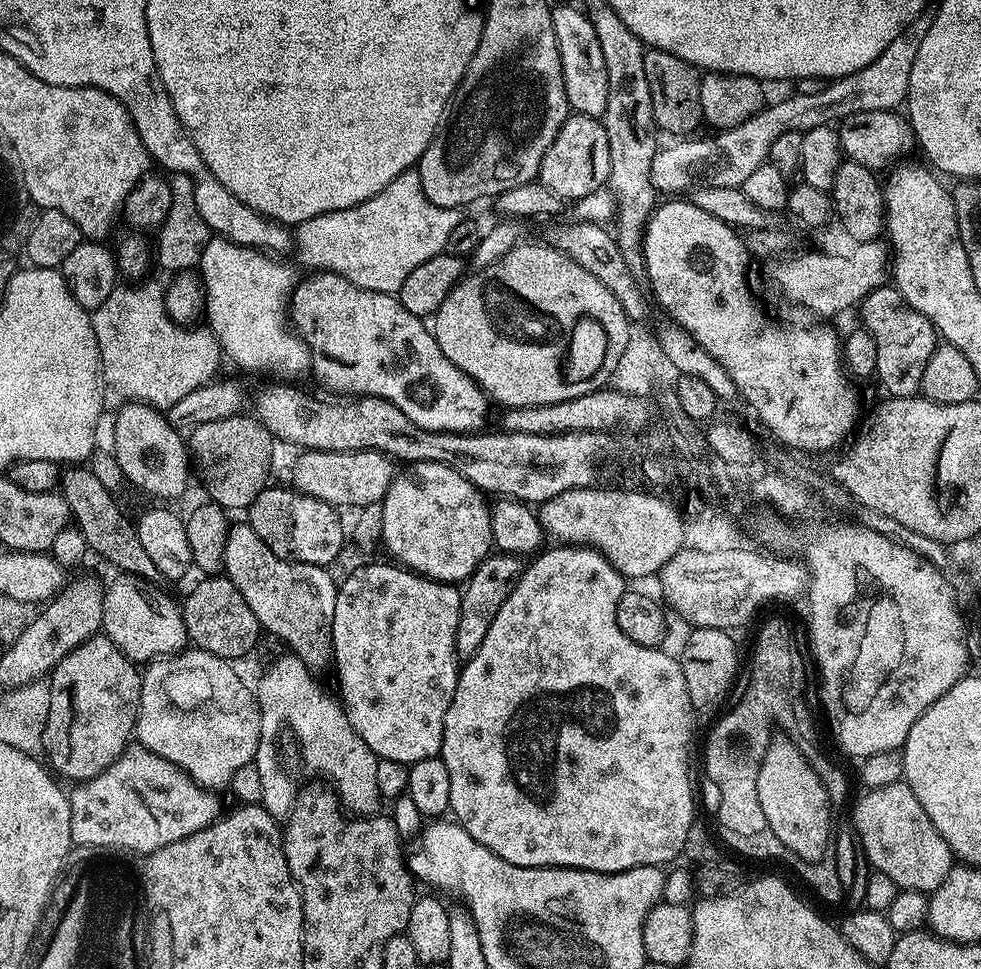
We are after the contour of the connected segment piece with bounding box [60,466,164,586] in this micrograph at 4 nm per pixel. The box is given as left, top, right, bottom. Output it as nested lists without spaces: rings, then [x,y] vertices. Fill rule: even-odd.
[[[69,467],[61,477],[63,498],[68,504],[75,525],[82,530],[83,537],[91,553],[95,552],[108,563],[118,568],[118,572],[135,576],[149,584],[158,586],[163,576],[154,562],[150,561],[142,542],[138,539],[135,523],[124,514],[107,486],[92,472],[81,467]]]

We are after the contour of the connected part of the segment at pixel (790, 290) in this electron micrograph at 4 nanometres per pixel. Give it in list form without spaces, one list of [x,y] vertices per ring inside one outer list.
[[[878,240],[859,241],[852,248],[848,255],[814,252],[781,257],[777,261],[778,271],[774,274],[781,296],[820,318],[836,316],[863,303],[869,293],[883,287],[888,276],[890,254]]]

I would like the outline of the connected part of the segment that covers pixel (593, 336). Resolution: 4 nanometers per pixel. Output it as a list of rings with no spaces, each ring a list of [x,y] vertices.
[[[521,242],[510,250],[510,254],[506,254],[498,262],[473,271],[471,274],[461,279],[451,294],[442,302],[440,309],[434,313],[436,324],[433,323],[431,329],[438,346],[442,346],[442,354],[446,354],[446,358],[450,358],[450,362],[454,362],[454,366],[458,366],[458,370],[466,373],[483,390],[489,401],[496,403],[497,400],[504,408],[557,404],[558,402],[566,402],[570,398],[578,398],[582,394],[596,392],[611,381],[615,367],[618,365],[618,358],[621,358],[626,347],[630,321],[626,313],[623,312],[622,306],[619,305],[618,298],[598,278],[594,278],[574,258],[568,256],[567,252],[556,246],[555,248],[547,248],[544,244]]]

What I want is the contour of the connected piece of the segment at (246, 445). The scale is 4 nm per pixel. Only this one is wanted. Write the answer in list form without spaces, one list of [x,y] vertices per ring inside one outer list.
[[[237,414],[228,419],[197,424],[186,438],[191,465],[213,503],[232,512],[251,507],[254,498],[267,487],[275,437],[255,417]]]

